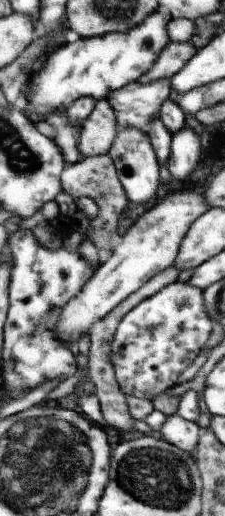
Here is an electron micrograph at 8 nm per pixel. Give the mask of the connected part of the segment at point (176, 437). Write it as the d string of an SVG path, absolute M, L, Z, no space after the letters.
M173 413L165 417L157 435L181 450L193 452L198 441L197 431L198 426L193 421L185 420Z

